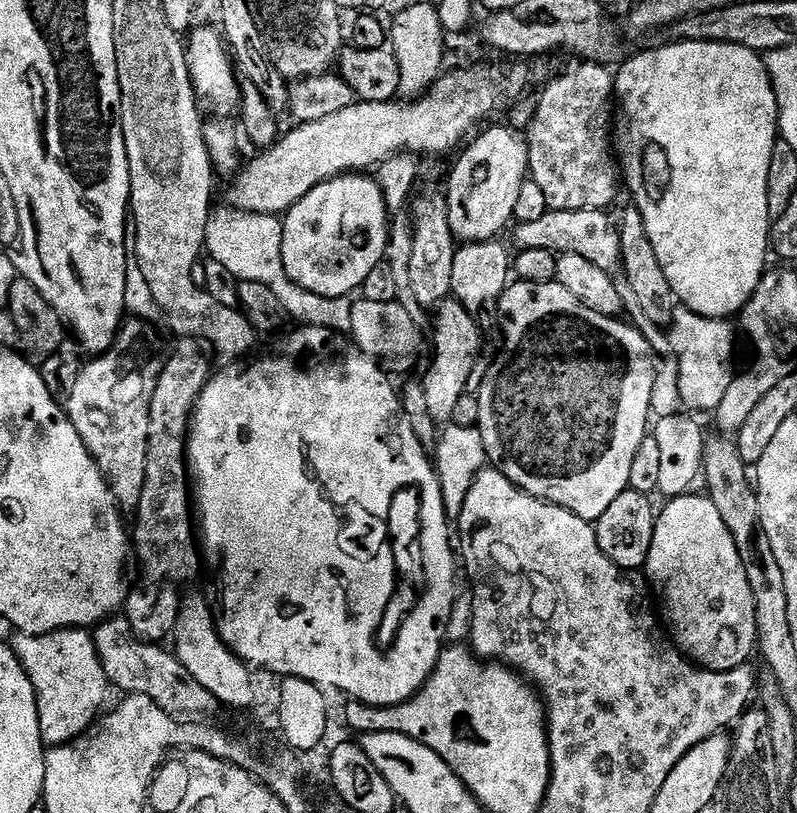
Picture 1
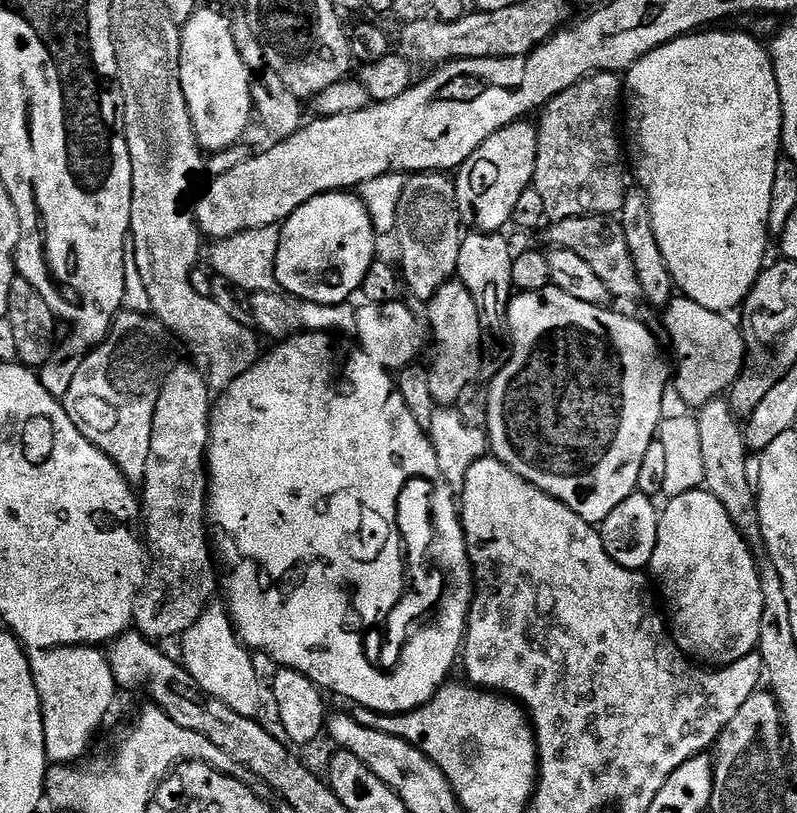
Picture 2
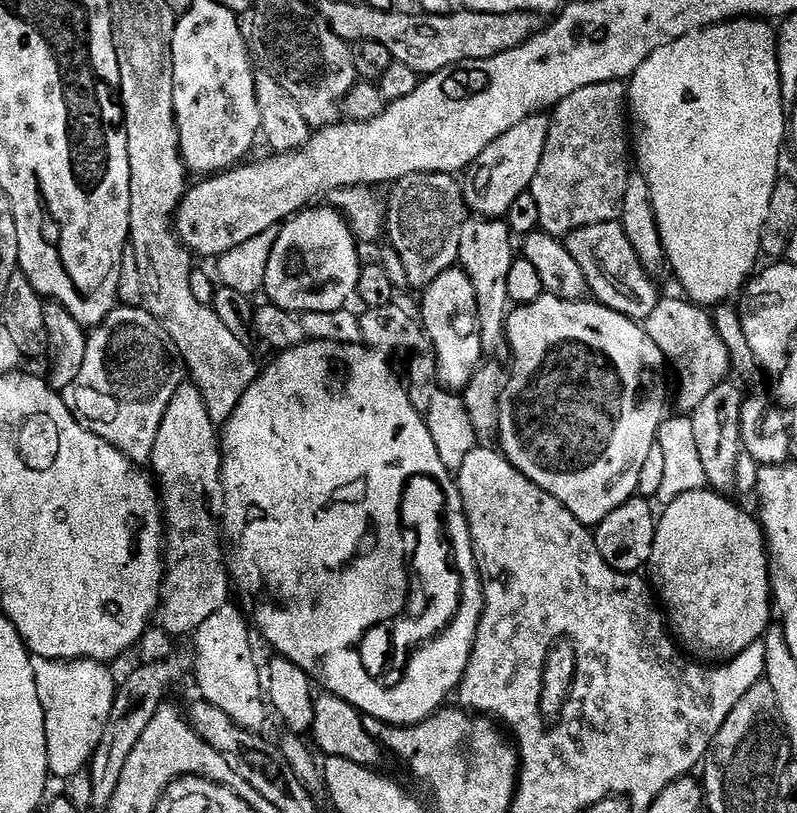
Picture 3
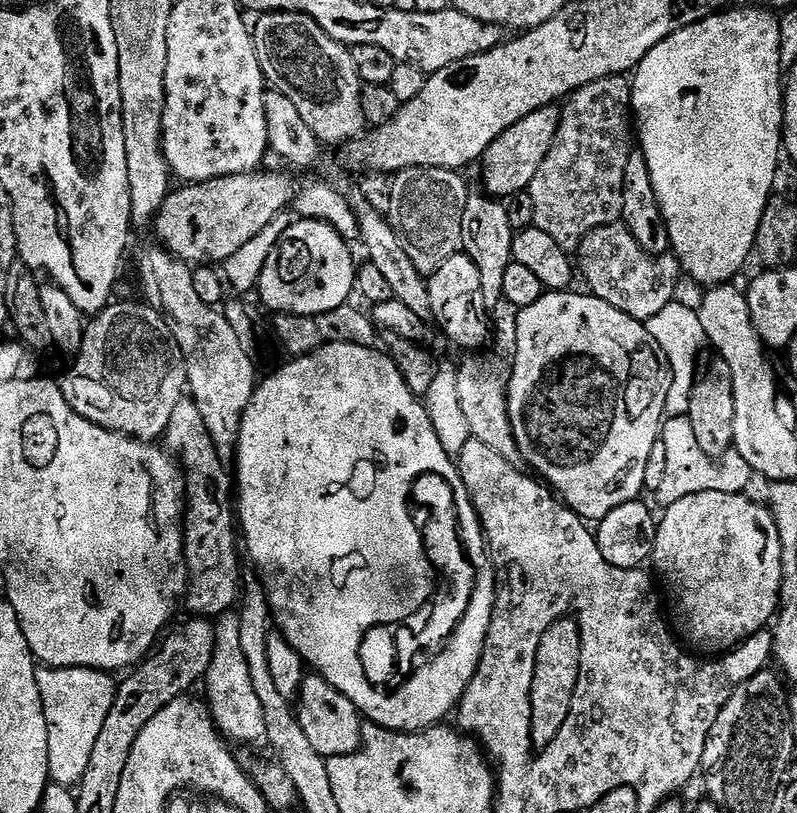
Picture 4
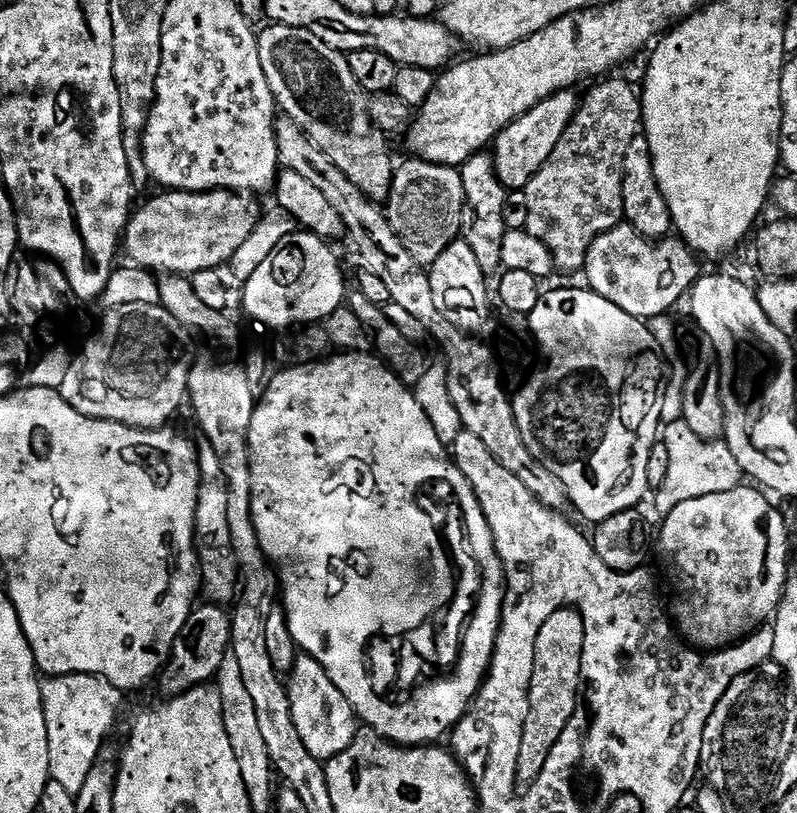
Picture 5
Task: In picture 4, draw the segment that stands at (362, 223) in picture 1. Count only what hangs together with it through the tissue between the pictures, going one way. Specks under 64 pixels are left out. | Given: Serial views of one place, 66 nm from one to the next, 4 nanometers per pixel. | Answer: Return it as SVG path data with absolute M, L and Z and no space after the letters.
M303 218L295 222L289 223L276 244L274 264L280 268L305 268L312 272L312 277L265 274L260 276L256 292L274 314L315 318L349 303L348 295L353 295L356 287L358 261L348 249L351 248L349 241L340 237L326 222Z

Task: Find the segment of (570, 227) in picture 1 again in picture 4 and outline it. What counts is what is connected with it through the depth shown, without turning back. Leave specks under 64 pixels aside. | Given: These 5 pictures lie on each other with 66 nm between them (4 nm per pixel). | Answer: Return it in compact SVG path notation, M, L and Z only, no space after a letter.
M623 223L607 224L586 234L586 238L578 249L579 256L578 268L581 273L584 271L584 280L592 287L589 288L591 295L602 298L602 302L610 302L610 306L622 310L630 318L641 322L650 320L677 299L676 287L680 284L680 276L682 280L680 261L672 254L655 257L646 250L642 250L642 246L638 246L638 242L634 242L634 234L630 234L630 230L625 228Z

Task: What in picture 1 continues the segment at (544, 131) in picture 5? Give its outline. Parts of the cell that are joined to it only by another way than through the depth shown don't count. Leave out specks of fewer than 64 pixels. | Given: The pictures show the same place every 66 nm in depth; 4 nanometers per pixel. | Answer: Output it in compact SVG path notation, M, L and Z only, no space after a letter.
M505 126L483 132L467 145L468 149L465 147L455 157L456 165L452 168L452 177L446 187L450 226L460 242L497 239L501 235L499 232L508 223L513 223L519 191L530 176L528 141L519 131Z

